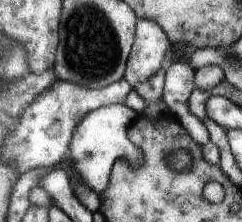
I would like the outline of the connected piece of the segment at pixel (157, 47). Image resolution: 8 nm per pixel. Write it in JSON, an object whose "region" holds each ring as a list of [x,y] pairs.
{"region":[[[139,19],[135,44],[127,62],[125,79],[134,85],[142,85],[162,68],[164,57],[172,44],[166,31],[150,19]]]}

